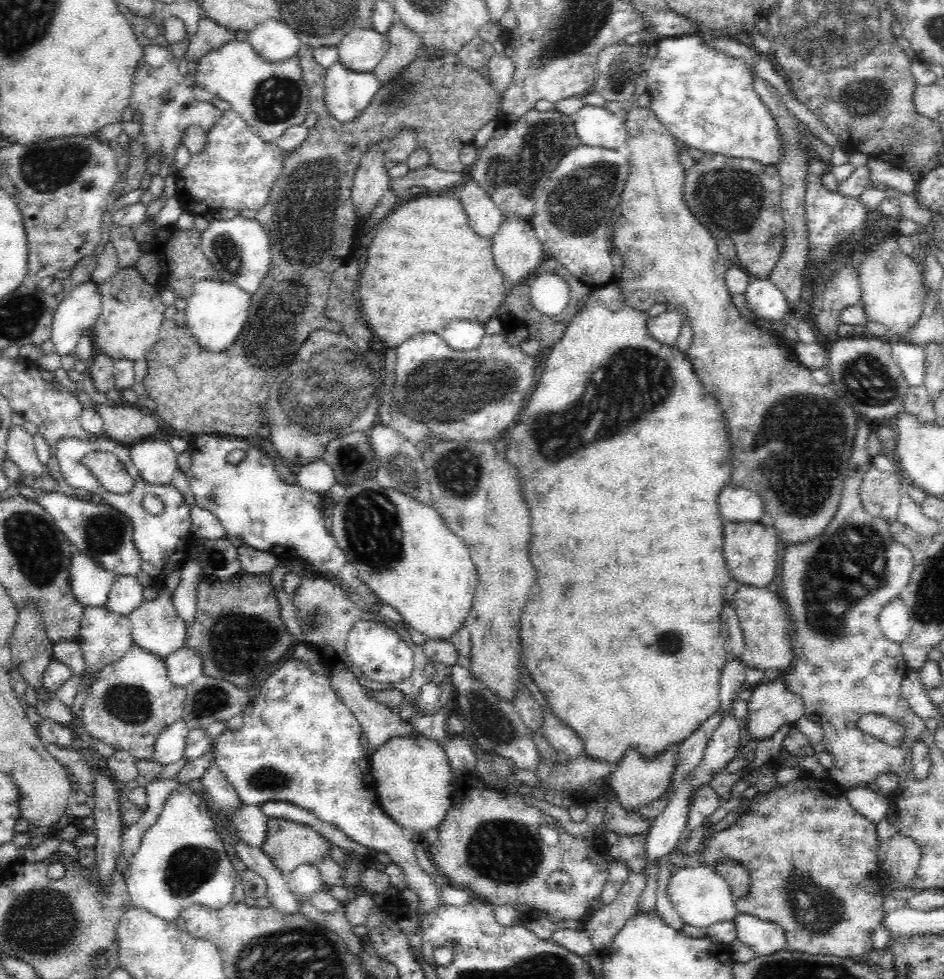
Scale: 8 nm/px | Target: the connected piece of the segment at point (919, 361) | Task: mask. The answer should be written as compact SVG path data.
M892 342L891 354L909 386L923 384L925 378L925 348L914 344Z

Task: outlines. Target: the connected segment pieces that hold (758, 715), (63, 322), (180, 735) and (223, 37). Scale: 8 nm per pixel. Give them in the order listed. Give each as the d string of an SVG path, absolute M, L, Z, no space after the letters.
M785 677L759 682L748 704L748 732L757 740L771 737L784 725L805 717L806 705L798 693L788 689Z
M91 281L80 284L59 302L52 323L51 340L60 355L71 355L80 337L92 329L102 308L98 285Z
M180 719L168 726L157 737L152 748L150 761L160 764L162 767L175 764L183 758L184 746L189 736L188 728Z
M207 17L202 19L198 25L196 34L190 39L190 44L185 54L188 61L198 62L209 52L220 48L226 42L234 40L234 32L228 30L214 20Z

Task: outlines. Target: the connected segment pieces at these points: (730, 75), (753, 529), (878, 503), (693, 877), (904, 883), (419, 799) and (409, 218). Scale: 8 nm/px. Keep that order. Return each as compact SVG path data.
M695 31L681 37L664 39L658 43L658 48L658 54L646 71L646 90L651 98L649 107L676 141L684 147L711 155L752 159L766 166L778 164L782 156L778 129L769 108L766 108L755 91L755 73L744 59L730 56L719 48L710 48Z
M728 523L724 524L724 556L731 578L744 585L766 588L776 576L778 560L778 537L774 527L762 523Z
M870 462L859 491L864 510L876 519L896 521L902 480L901 474L882 472Z
M680 866L672 872L667 886L666 896L674 910L682 918L684 924L696 928L708 928L724 920L732 920L738 914L734 907L733 892L730 892L729 884L721 874L713 867L688 868Z
M896 833L887 841L886 859L882 864L895 890L911 889L921 861L920 847L910 838Z
M423 735L418 740L395 737L379 746L369 762L378 804L400 828L422 835L444 824L452 804L453 771L438 743Z
M440 194L431 196L414 196L406 204L393 208L391 212L384 217L377 226L376 234L366 250L366 269L361 272L361 278L358 288L358 297L361 307L361 315L365 323L373 332L373 336L380 338L386 347L396 349L400 344L403 344L410 336L418 334L418 332L440 332L444 330L446 325L452 320L468 320L481 325L487 323L495 315L501 311L501 305L506 298L508 290L506 289L506 278L502 275L502 271L498 270L497 264L494 262L492 253L493 241L492 238L482 237L470 227L468 215L466 215L464 206L461 200L452 194Z

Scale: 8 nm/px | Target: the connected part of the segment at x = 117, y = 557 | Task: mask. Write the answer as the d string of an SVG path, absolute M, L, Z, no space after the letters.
M38 491L37 503L50 513L54 524L82 554L98 562L108 572L117 576L138 574L141 556L133 541L133 524L130 517L104 502L95 504L72 498L59 492Z

